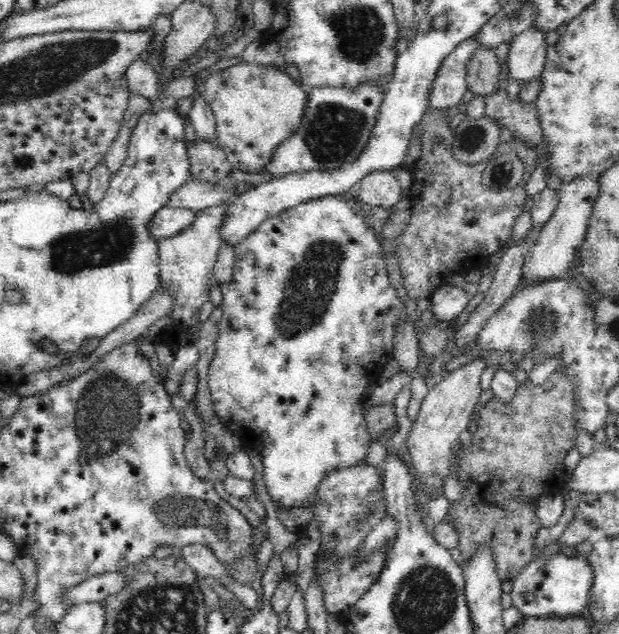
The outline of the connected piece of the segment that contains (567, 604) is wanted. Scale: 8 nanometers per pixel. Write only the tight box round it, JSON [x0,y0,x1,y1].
[511,552,593,617]

